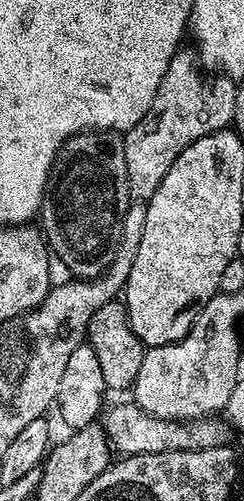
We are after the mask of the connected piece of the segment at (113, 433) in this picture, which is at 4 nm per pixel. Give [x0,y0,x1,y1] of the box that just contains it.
[103,401,227,456]

